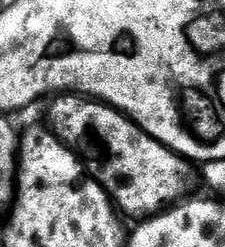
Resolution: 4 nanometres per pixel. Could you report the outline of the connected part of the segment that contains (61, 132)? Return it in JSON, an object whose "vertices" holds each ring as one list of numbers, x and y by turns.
{"vertices":[[71,92,61,93,53,97,51,102,52,119,46,123,47,129,76,155,81,167,104,189,110,202,113,202,122,213,129,214,130,217,136,218,135,220,143,220,189,197,189,163,172,150,166,149,158,140,151,138,131,118,127,118,104,102]]}

